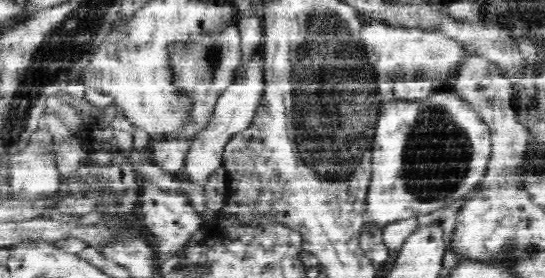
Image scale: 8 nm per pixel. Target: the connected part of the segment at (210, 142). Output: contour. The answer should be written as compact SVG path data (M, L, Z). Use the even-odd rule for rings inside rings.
M252 56L249 62L240 65L237 69L234 83L219 96L213 114L207 122L207 126L201 130L201 133L195 134L187 146L185 154L185 162L183 162L183 170L176 178L181 178L181 181L201 182L205 184L207 174L211 174L215 168L222 165L222 152L229 140L235 134L245 130L247 126L253 122L255 116L255 108L263 96L263 71L262 58ZM189 178L189 180L187 180Z

